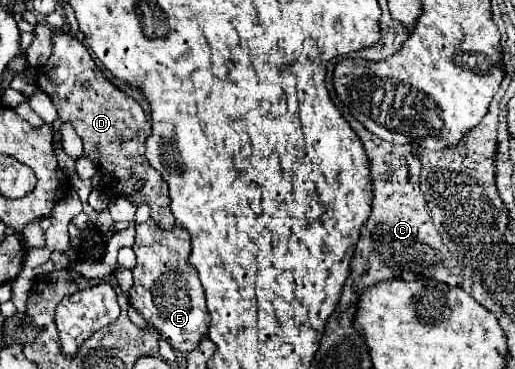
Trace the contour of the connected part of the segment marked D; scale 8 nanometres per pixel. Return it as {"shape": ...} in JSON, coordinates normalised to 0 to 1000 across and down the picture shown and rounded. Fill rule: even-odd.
{"shape":[[[109,87],[105,92],[105,136],[101,152],[93,157],[93,168],[78,184],[70,184],[70,222],[74,233],[101,266],[117,320],[124,331],[140,331],[148,363],[159,374],[163,385],[163,417],[186,444],[186,455],[194,466],[206,472],[210,482],[210,504],[214,515],[225,520],[225,531],[245,526],[241,537],[249,547],[256,547],[260,558],[268,558],[272,547],[283,547],[291,558],[291,585],[303,602],[303,612],[311,623],[334,623],[342,612],[342,596],[330,575],[330,537],[326,537],[326,515],[322,515],[322,493],[315,488],[315,477],[283,439],[280,423],[280,385],[291,369],[291,325],[280,309],[276,287],[252,266],[241,244],[233,244],[229,233],[221,233],[214,217],[206,217],[206,206],[194,195],[194,184],[186,179],[183,157],[175,152],[171,130],[151,114],[148,103],[132,103],[124,87]],[[276,493],[272,515],[260,515],[264,499]]]}

